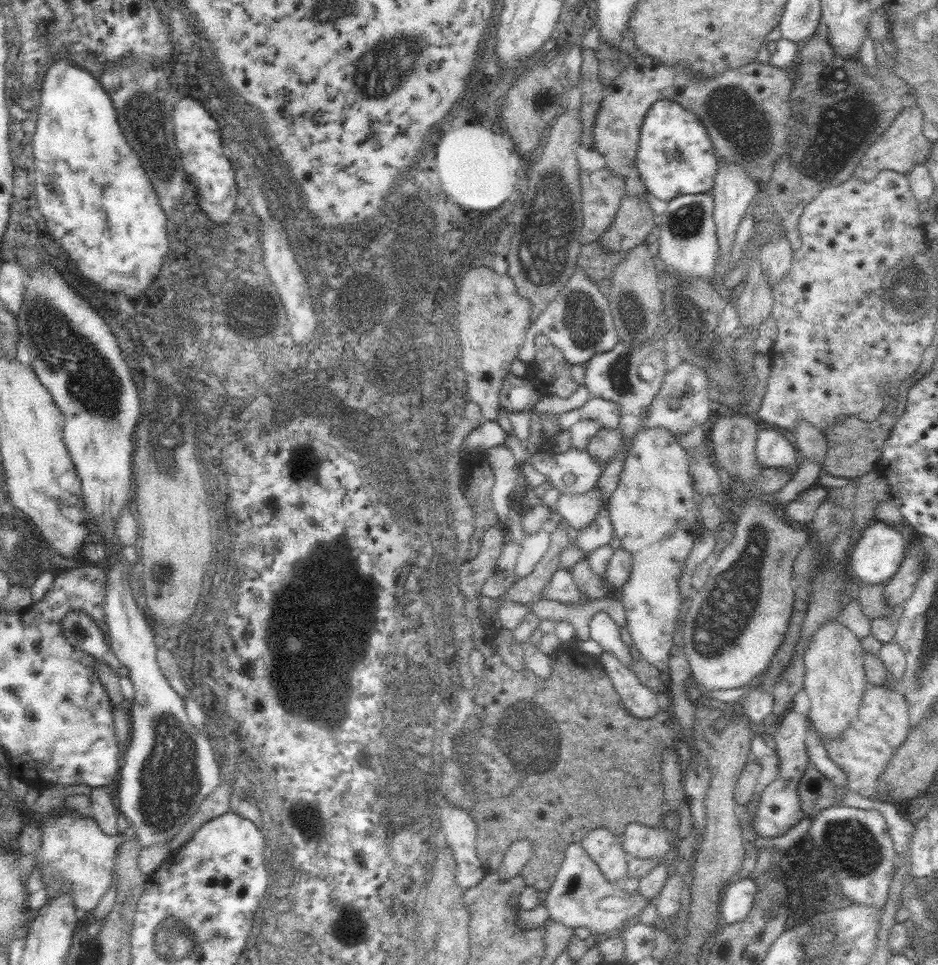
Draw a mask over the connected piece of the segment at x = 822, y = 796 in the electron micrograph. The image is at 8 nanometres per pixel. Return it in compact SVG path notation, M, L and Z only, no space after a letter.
M810 761L798 783L804 818L813 820L820 811L835 803L837 786Z

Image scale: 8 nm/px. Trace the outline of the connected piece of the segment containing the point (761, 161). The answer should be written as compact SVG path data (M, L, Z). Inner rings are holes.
M637 50L638 54L634 58L634 62L631 62L609 86L604 87L596 126L593 129L594 149L602 154L606 160L607 169L614 174L623 176L624 166L635 162L645 116L652 104L660 99L676 101L696 114L712 139L719 163L720 160L739 162L749 177L755 181L769 176L776 161L795 146L801 137L798 134L806 134L806 126L796 122L796 119L792 118L792 114L790 114L793 80L790 80L790 76L779 67L756 60L750 62L750 65L746 65L743 70L740 67L740 69L727 70L718 77L700 77L700 75L694 75L686 65L682 65L682 62L674 62L674 65L666 66L662 62L648 58L648 55L644 55L642 50Z

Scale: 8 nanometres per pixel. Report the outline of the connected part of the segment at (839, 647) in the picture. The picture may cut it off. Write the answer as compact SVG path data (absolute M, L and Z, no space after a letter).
M838 621L825 622L810 639L805 655L803 688L810 699L809 720L819 738L842 734L859 715L863 693L868 686L864 673L865 651L860 639Z

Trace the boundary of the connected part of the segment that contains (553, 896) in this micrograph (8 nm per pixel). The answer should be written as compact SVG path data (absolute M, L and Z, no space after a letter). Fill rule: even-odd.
M577 841L570 843L563 852L559 871L542 904L549 912L549 920L573 929L586 927L600 941L606 938L608 932L627 926L629 921L643 912L649 901L652 899L638 892L630 895L621 885L608 882L594 859Z

